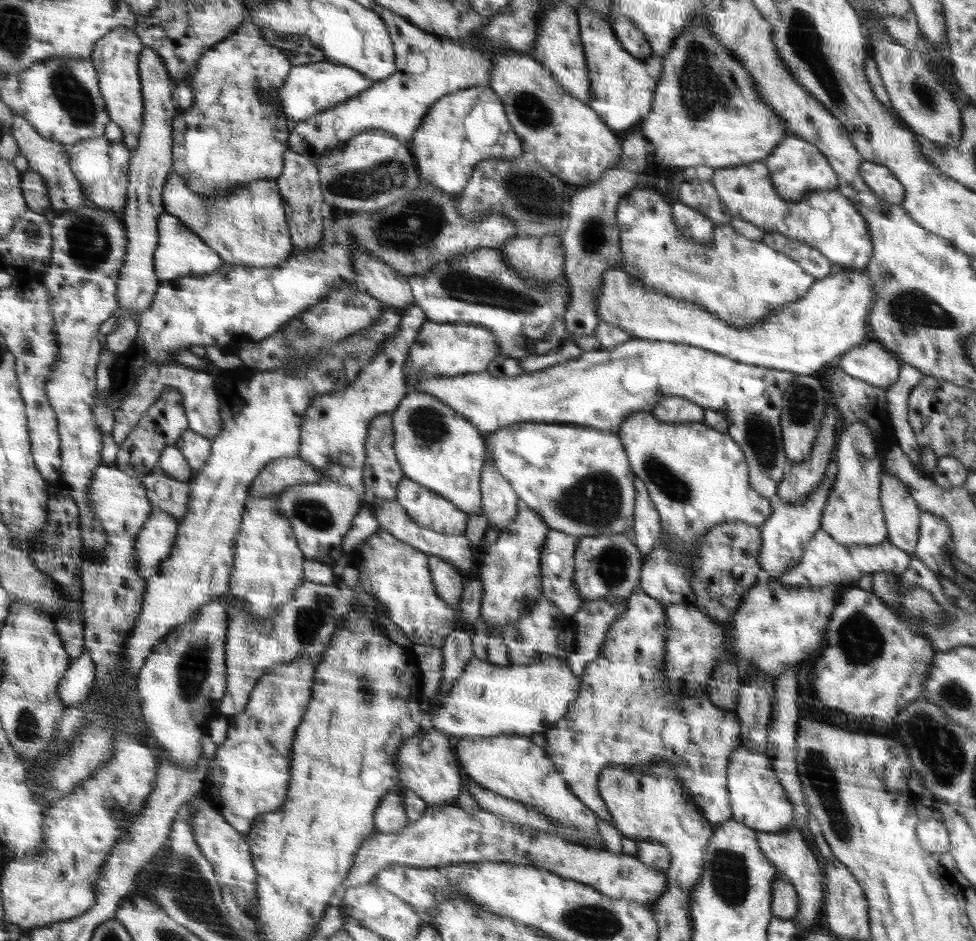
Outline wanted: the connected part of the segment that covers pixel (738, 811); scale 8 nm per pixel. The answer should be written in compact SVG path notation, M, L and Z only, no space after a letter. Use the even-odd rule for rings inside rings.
M740 742L731 755L727 768L727 784L731 794L732 819L741 821L757 832L788 831L796 828L795 806L787 796L771 757Z

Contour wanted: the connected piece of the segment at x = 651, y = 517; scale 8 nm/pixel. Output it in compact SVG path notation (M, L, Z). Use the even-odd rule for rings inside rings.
M638 481L636 489L638 490L638 499L636 500L636 514L634 514L636 533L634 540L646 560L652 547L661 536L662 526L659 512L655 508L645 484Z

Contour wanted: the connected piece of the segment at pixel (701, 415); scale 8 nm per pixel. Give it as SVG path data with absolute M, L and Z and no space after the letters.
M670 395L660 400L651 412L663 423L670 424L702 423L706 418L703 405L678 395Z

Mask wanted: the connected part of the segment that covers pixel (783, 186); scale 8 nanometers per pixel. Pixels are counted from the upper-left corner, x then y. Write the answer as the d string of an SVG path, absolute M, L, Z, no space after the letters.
M791 132L784 135L783 142L780 142L772 154L768 155L764 163L771 169L771 176L779 195L788 203L804 198L804 195L808 195L810 191L834 190L838 187L838 174L824 153L820 152L811 141L804 140L803 137L793 135Z

